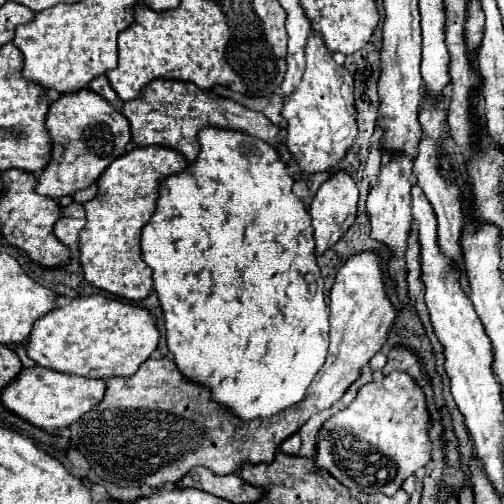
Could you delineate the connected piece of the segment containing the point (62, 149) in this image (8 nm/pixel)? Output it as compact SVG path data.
M81 89L81 93L63 93L49 105L45 123L53 145L51 161L37 177L37 193L51 199L73 195L95 183L97 177L127 151L127 143L131 141L129 121L115 111L109 101L97 97L97 93L89 89Z

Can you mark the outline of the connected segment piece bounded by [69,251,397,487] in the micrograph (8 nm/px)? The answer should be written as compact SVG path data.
M361 251L357 255L351 255L335 275L335 283L329 293L329 321L331 321L329 353L323 367L317 371L305 397L299 403L291 405L289 409L283 409L273 417L241 421L225 405L213 401L211 391L205 385L183 377L171 359L167 357L147 359L137 373L129 377L113 377L107 381L107 393L103 401L97 405L97 409L93 409L91 413L87 413L83 419L75 421L69 427L71 443L75 443L75 449L85 455L85 459L91 463L91 467L101 479L115 483L119 487L137 487L137 483L149 487L161 487L163 483L177 483L195 465L203 465L217 475L227 475L235 473L243 465L243 461L271 463L281 441L297 433L313 413L329 409L335 401L343 397L349 385L359 379L361 369L387 343L387 333L393 327L395 319L397 309L393 307L385 291L381 257L373 251Z

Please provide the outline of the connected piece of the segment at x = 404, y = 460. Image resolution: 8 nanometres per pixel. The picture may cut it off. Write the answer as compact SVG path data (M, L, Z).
M393 371L383 381L367 383L355 401L333 415L317 437L317 465L327 469L347 489L393 495L403 481L431 459L431 415L423 387L407 373Z

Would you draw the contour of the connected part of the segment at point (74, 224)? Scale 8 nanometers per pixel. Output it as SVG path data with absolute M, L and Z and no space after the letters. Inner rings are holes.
M61 217L55 223L55 235L63 241L63 245L75 249L77 247L77 239L79 239L79 231L83 229L85 219L69 219L69 217Z

